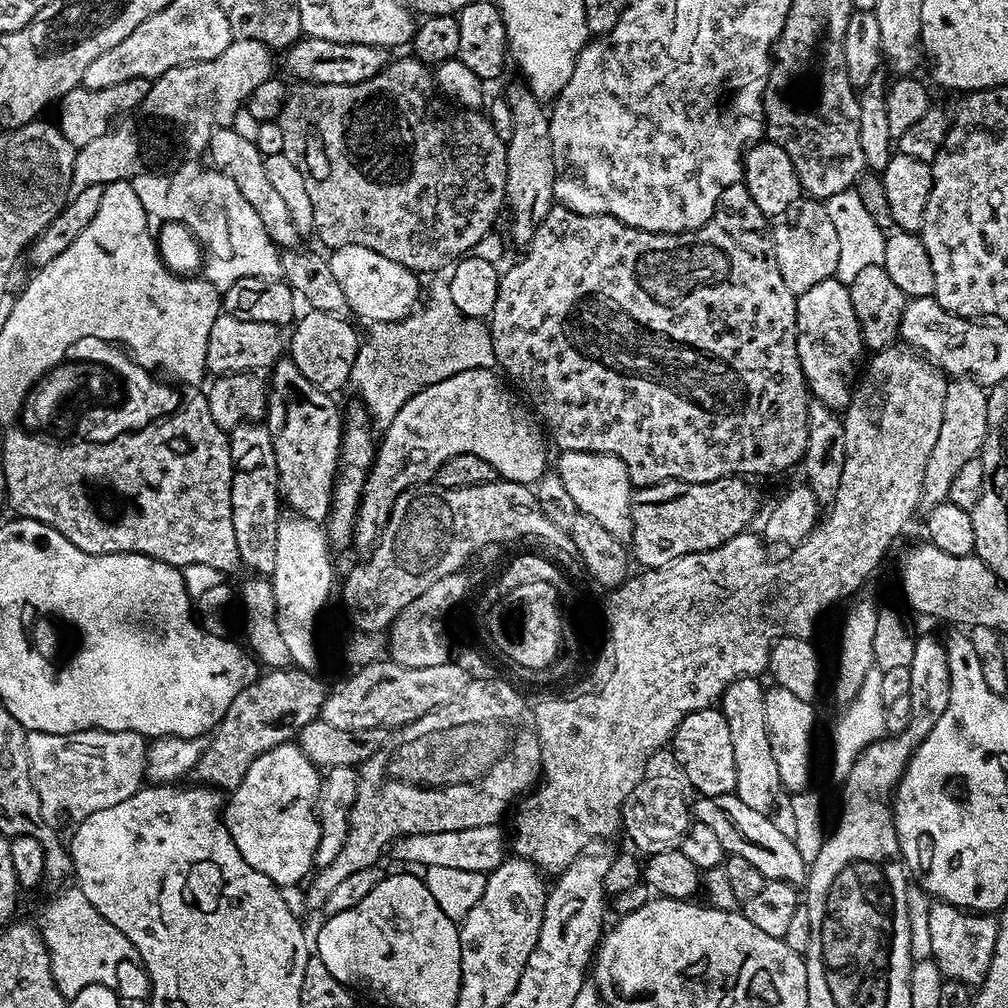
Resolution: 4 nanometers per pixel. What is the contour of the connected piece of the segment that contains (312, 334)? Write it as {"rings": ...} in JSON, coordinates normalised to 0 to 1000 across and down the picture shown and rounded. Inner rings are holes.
{"rings":[[[306,308],[303,311],[302,314],[299,313],[293,318],[289,326],[291,329],[288,329],[288,336],[284,341],[285,348],[292,363],[300,367],[305,377],[312,379],[312,383],[315,383],[321,389],[333,391],[341,380],[344,382],[349,376],[349,364],[355,344],[353,329],[333,310]]]}

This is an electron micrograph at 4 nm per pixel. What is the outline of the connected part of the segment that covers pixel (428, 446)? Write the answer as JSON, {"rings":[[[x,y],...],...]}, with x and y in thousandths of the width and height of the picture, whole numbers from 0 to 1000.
{"rings":[[[487,364],[458,367],[457,370],[450,371],[438,379],[423,382],[419,388],[405,396],[399,407],[395,407],[395,411],[391,411],[391,415],[384,418],[382,425],[385,426],[381,429],[381,438],[376,438],[372,456],[365,467],[361,484],[397,484],[400,488],[404,488],[413,481],[428,477],[438,462],[438,458],[450,454],[450,450],[463,448],[474,450],[474,454],[486,458],[493,473],[509,476],[515,480],[531,481],[542,467],[541,430],[530,416],[529,410],[518,400],[517,394],[515,392],[512,394],[507,389],[509,386],[495,372],[492,374],[488,369],[490,368]]]}

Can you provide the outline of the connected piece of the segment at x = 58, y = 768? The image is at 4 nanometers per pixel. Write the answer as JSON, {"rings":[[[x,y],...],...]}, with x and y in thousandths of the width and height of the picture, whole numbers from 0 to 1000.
{"rings":[[[89,722],[86,726],[63,730],[49,726],[28,726],[28,763],[38,796],[42,800],[42,812],[50,820],[57,823],[70,822],[81,816],[89,808],[117,800],[138,786],[143,773],[143,753],[145,752],[145,734],[135,726],[101,726],[98,722]]]}

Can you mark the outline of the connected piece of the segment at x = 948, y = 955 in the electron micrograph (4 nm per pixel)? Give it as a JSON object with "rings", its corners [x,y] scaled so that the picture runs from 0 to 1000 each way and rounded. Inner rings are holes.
{"rings":[[[925,895],[923,903],[924,951],[929,953],[939,971],[953,972],[961,978],[975,976],[982,962],[982,954],[988,945],[988,932],[992,926],[989,910],[984,907],[969,907],[941,895]]]}

